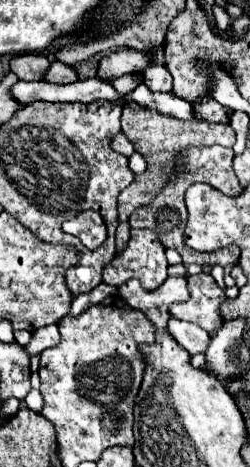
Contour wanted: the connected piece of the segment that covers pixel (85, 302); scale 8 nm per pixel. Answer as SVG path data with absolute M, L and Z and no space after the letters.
M83 293L83 295L77 295L77 297L73 297L73 303L71 303L71 311L69 311L69 315L79 315L79 313L83 313L85 309L89 309L93 303L91 303L91 295L87 295L87 293Z

